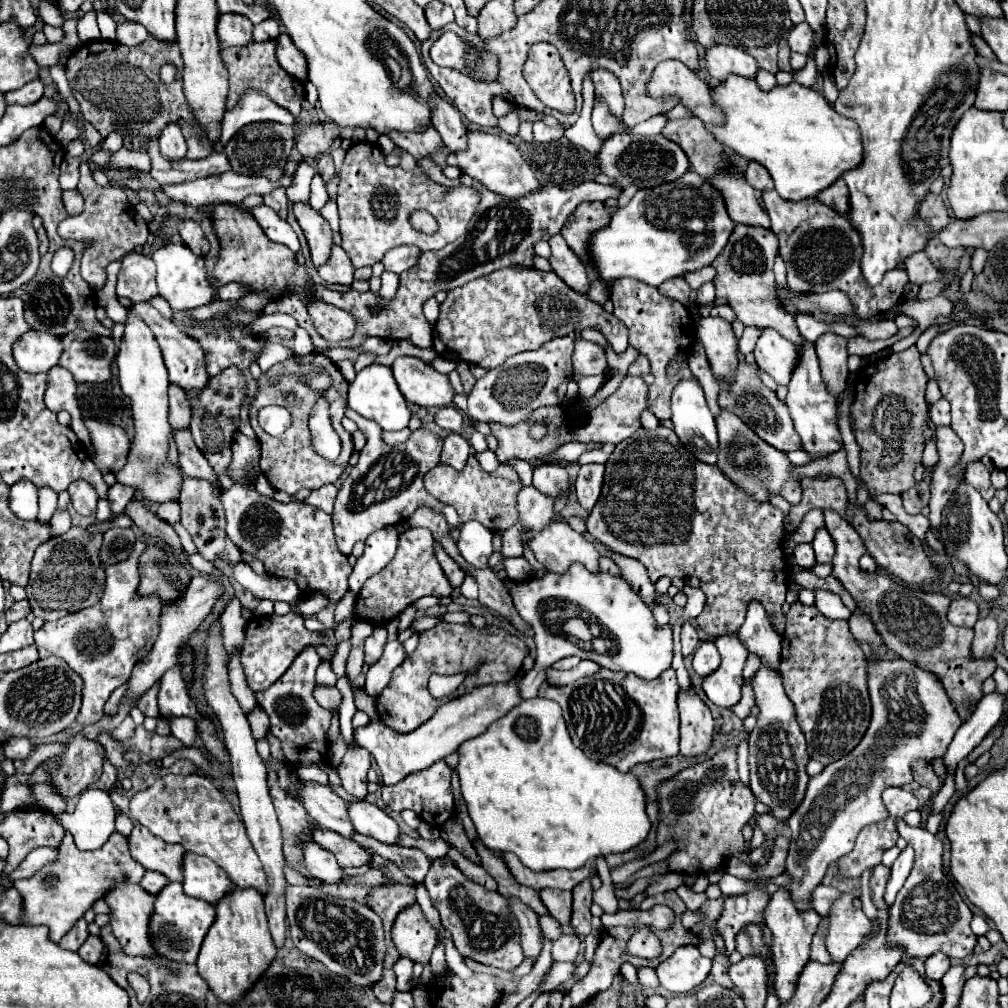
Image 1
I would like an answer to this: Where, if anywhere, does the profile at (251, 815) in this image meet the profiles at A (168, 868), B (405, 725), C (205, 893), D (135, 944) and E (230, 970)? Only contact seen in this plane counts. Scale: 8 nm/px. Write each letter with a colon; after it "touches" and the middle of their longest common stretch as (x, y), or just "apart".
A: apart
B: apart
C: apart
D: apart
E: touches (267, 924)

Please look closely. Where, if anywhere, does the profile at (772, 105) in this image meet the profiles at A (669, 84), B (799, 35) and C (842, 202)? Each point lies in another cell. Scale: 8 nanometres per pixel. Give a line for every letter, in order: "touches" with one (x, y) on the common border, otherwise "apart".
A: touches (720, 108)
B: apart
C: touches (829, 186)

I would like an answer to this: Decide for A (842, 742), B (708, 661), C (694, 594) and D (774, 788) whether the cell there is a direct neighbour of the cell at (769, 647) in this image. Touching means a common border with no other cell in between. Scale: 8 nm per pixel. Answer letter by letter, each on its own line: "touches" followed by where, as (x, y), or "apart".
A: touches (780, 654)
B: apart
C: apart
D: touches (769, 668)

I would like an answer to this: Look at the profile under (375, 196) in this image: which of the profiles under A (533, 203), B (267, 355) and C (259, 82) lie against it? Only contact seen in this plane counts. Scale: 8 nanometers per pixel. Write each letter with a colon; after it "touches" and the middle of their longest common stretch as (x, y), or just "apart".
A: touches (451, 188)
B: apart
C: apart

